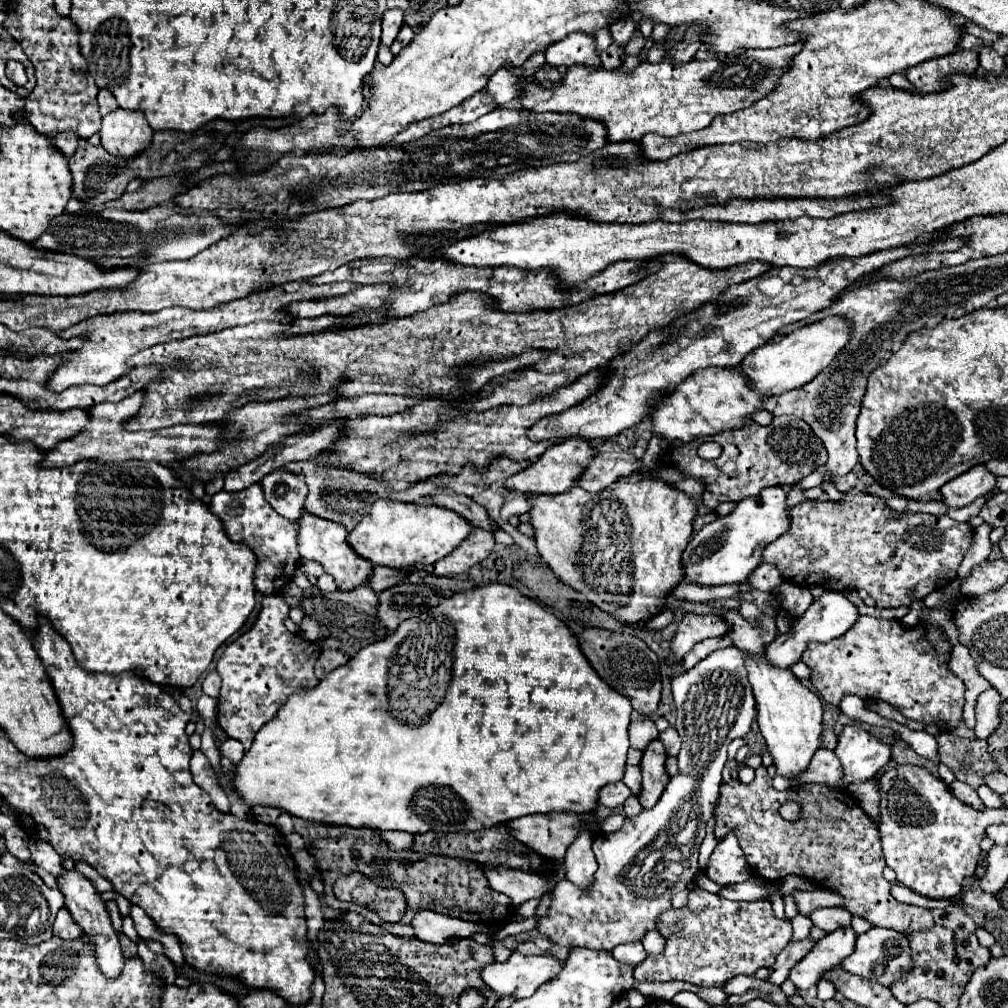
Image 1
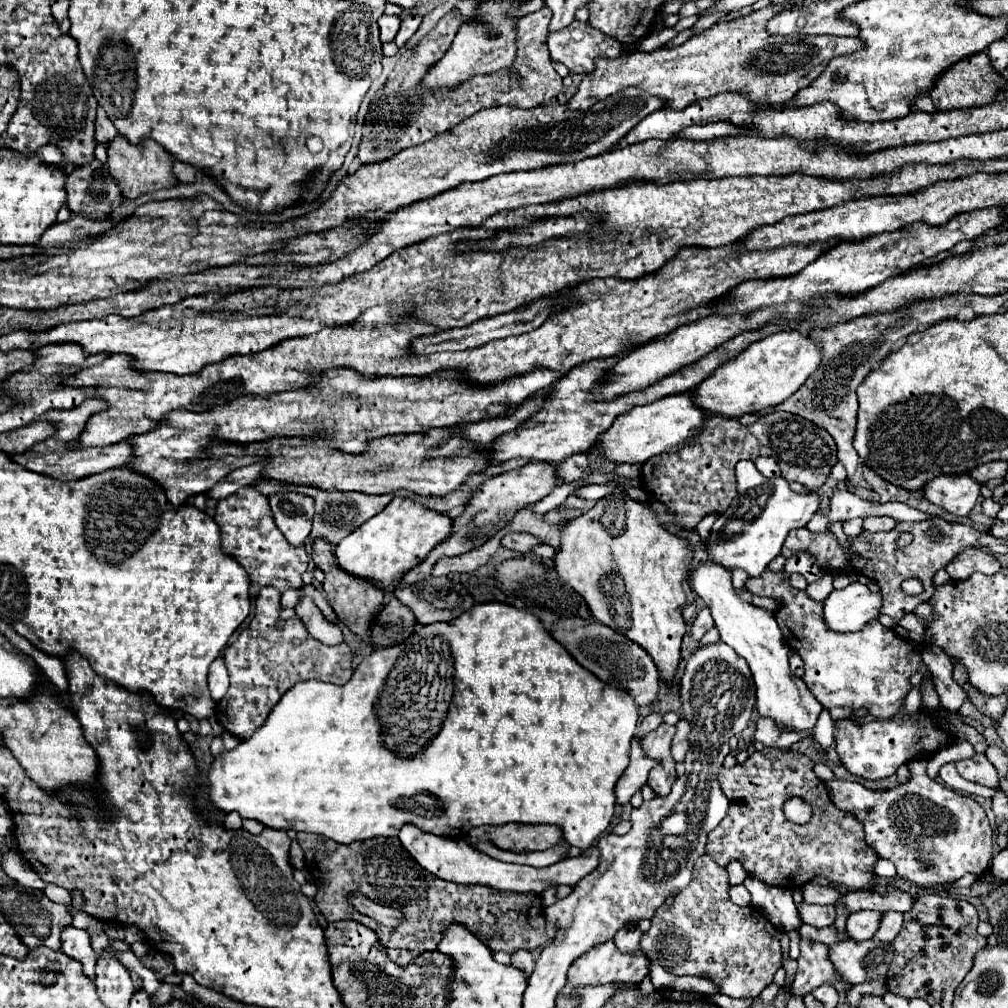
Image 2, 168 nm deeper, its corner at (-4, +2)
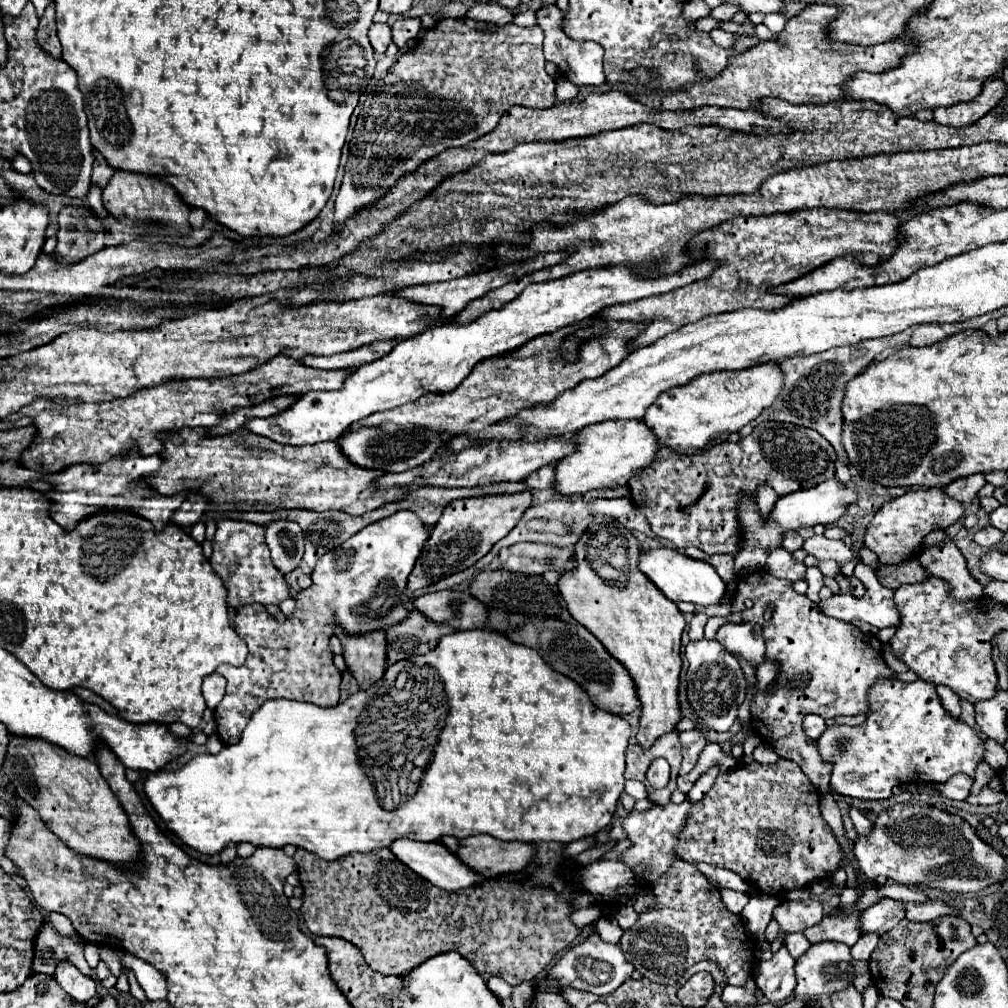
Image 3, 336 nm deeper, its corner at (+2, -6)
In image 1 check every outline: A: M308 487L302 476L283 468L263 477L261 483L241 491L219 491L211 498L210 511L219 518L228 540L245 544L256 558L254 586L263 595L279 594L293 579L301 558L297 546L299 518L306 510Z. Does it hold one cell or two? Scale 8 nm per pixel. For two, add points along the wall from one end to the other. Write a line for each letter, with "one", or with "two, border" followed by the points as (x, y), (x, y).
A: two, border (260, 484), (265, 500), (283, 517), (290, 522), (296, 523)

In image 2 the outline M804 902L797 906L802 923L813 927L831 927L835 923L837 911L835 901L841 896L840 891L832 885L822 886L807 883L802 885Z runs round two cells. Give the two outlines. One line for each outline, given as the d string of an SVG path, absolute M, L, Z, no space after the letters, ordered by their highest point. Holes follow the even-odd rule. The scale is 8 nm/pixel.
M807 883L802 885L804 903L819 905L834 905L841 896L840 891L832 885L822 886L819 884Z
M803 902L797 906L797 911L799 912L802 923L808 923L808 925L818 928L833 926L837 917L837 911L835 911L834 905Z

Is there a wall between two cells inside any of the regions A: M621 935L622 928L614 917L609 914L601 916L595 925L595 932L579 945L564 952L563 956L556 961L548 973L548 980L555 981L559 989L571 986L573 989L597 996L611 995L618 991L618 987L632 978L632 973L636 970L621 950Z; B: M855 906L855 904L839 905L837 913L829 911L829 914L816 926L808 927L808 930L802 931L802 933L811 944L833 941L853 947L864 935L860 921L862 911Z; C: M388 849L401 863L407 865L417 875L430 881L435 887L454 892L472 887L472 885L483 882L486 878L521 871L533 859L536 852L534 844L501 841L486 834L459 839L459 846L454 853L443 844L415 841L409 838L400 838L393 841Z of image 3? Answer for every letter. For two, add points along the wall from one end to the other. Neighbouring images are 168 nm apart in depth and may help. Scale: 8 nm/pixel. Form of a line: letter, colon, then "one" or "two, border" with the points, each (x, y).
A: two, border (595, 932), (604, 940), (619, 944)
B: one
C: two, border (453, 854), (474, 872), (486, 877)

